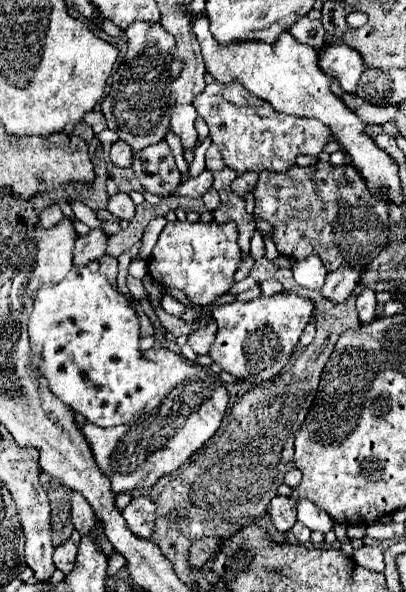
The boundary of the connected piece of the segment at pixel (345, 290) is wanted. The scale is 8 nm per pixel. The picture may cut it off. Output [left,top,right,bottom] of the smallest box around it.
[321,268,361,304]

